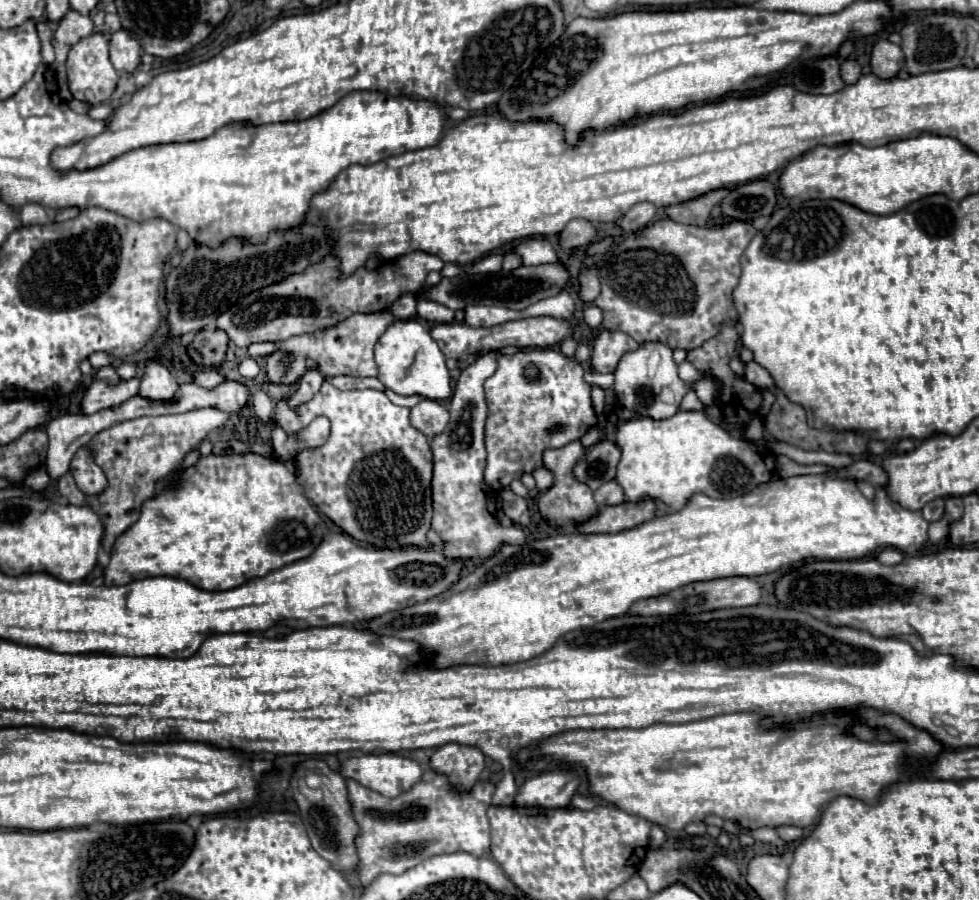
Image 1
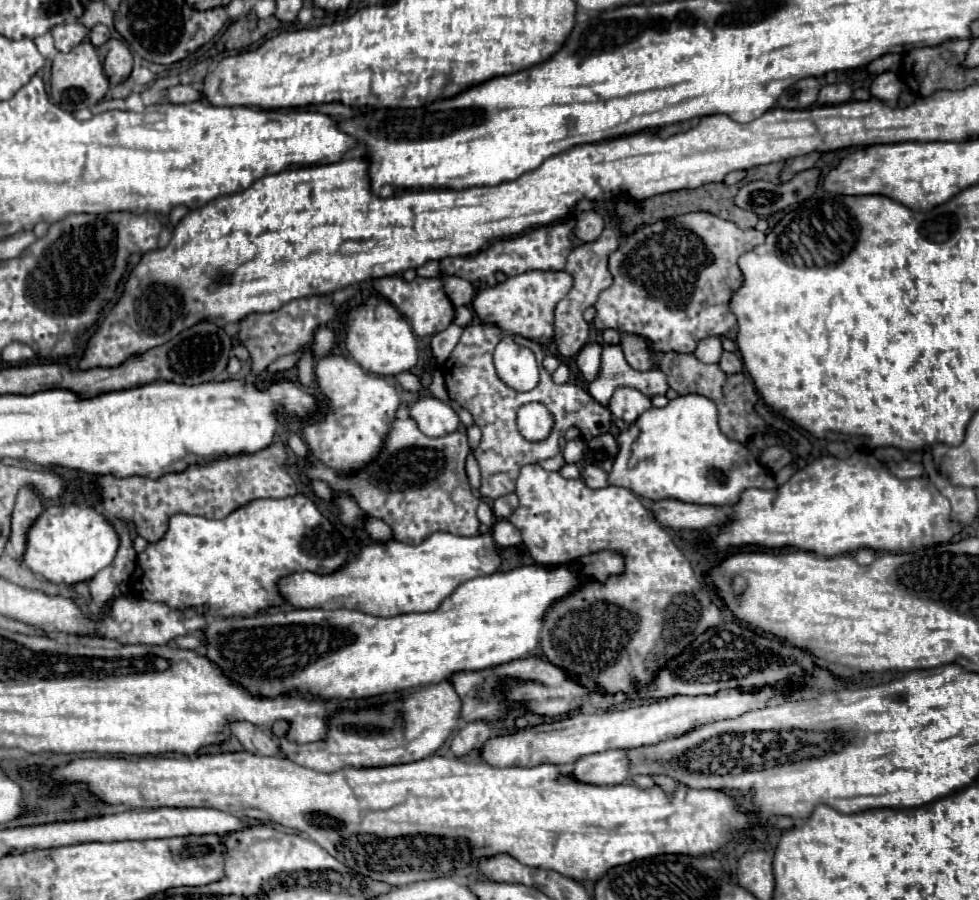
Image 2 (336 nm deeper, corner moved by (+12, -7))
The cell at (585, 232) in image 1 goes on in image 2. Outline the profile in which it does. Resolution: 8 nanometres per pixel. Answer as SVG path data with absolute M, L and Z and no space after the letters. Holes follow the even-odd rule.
M583 211L583 213L577 213L575 217L575 227L573 227L573 233L577 239L585 241L585 243L591 243L595 241L601 231L603 231L603 217L595 211Z

